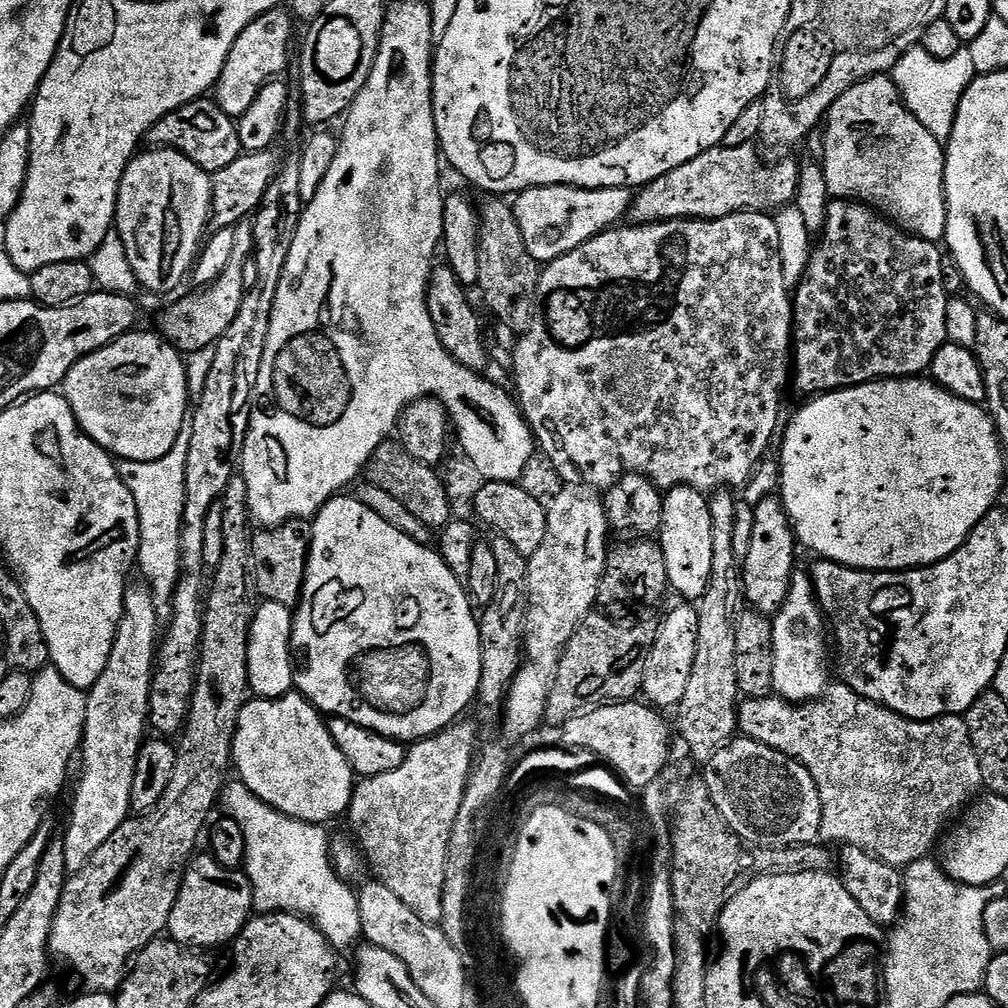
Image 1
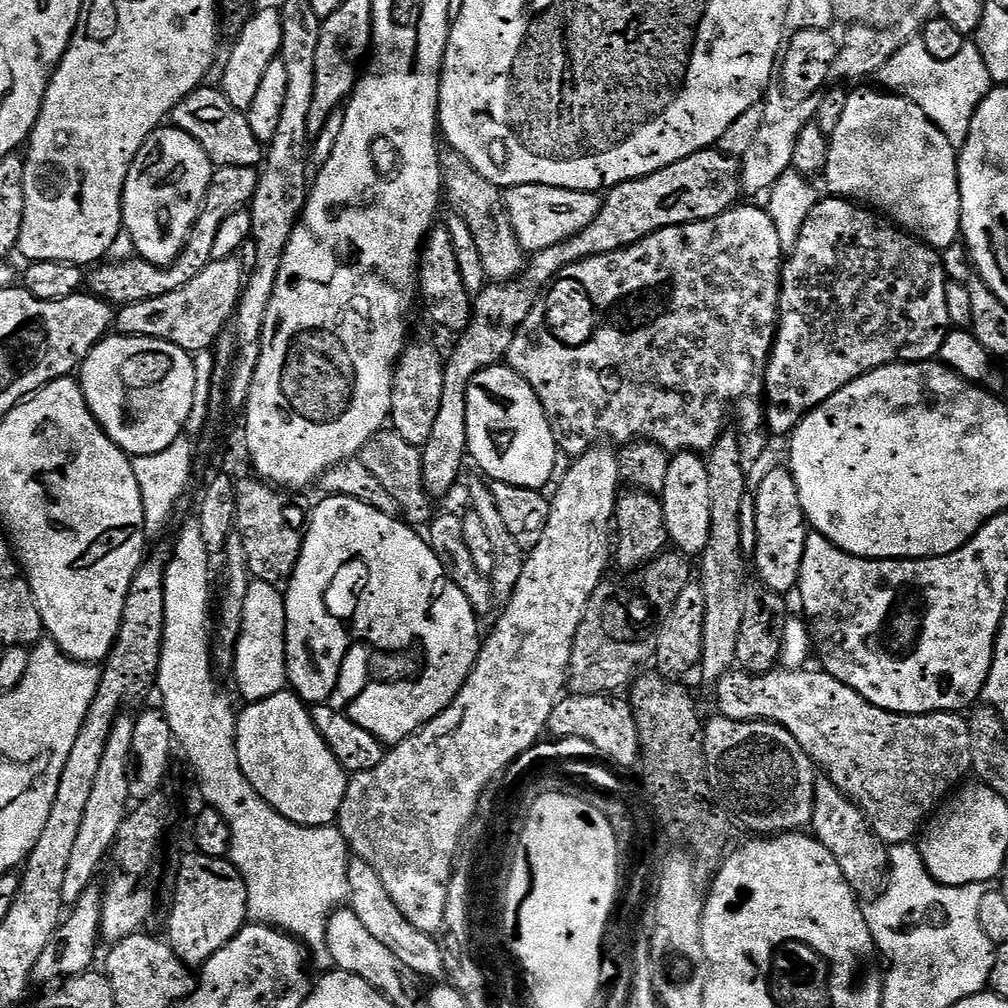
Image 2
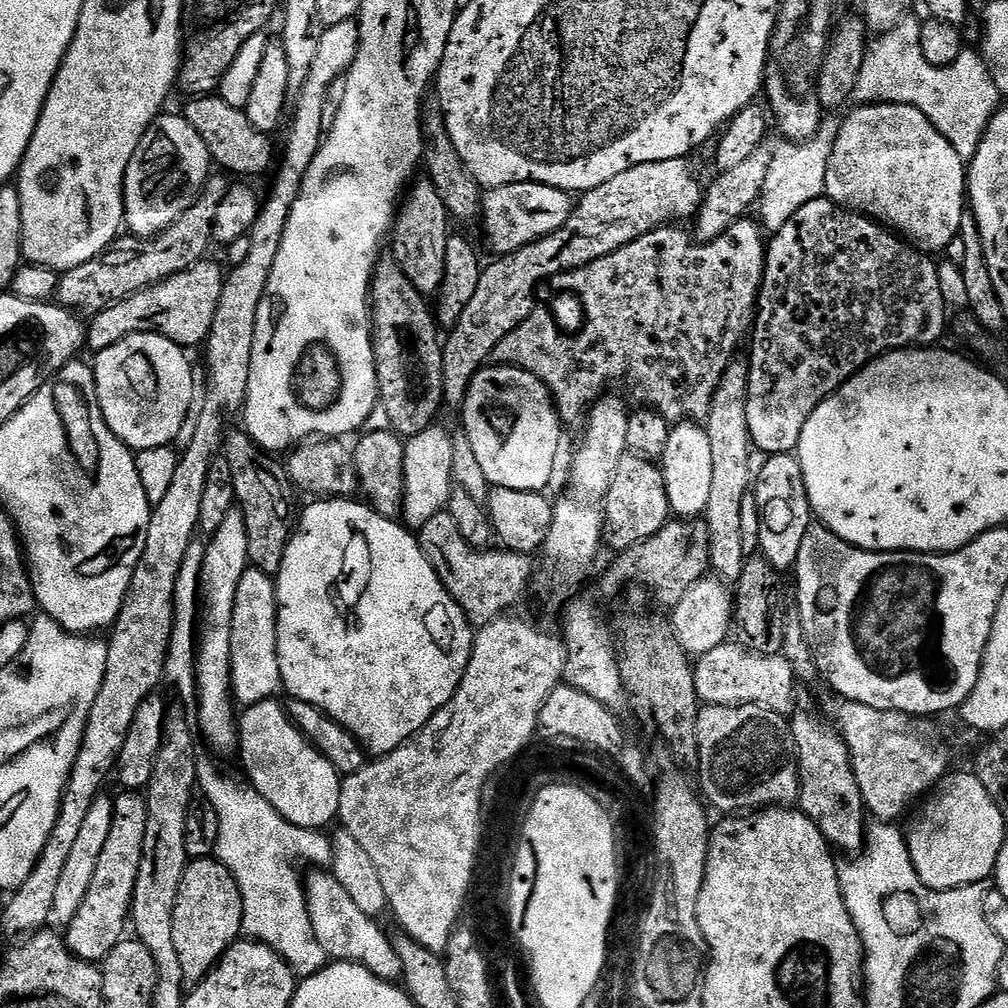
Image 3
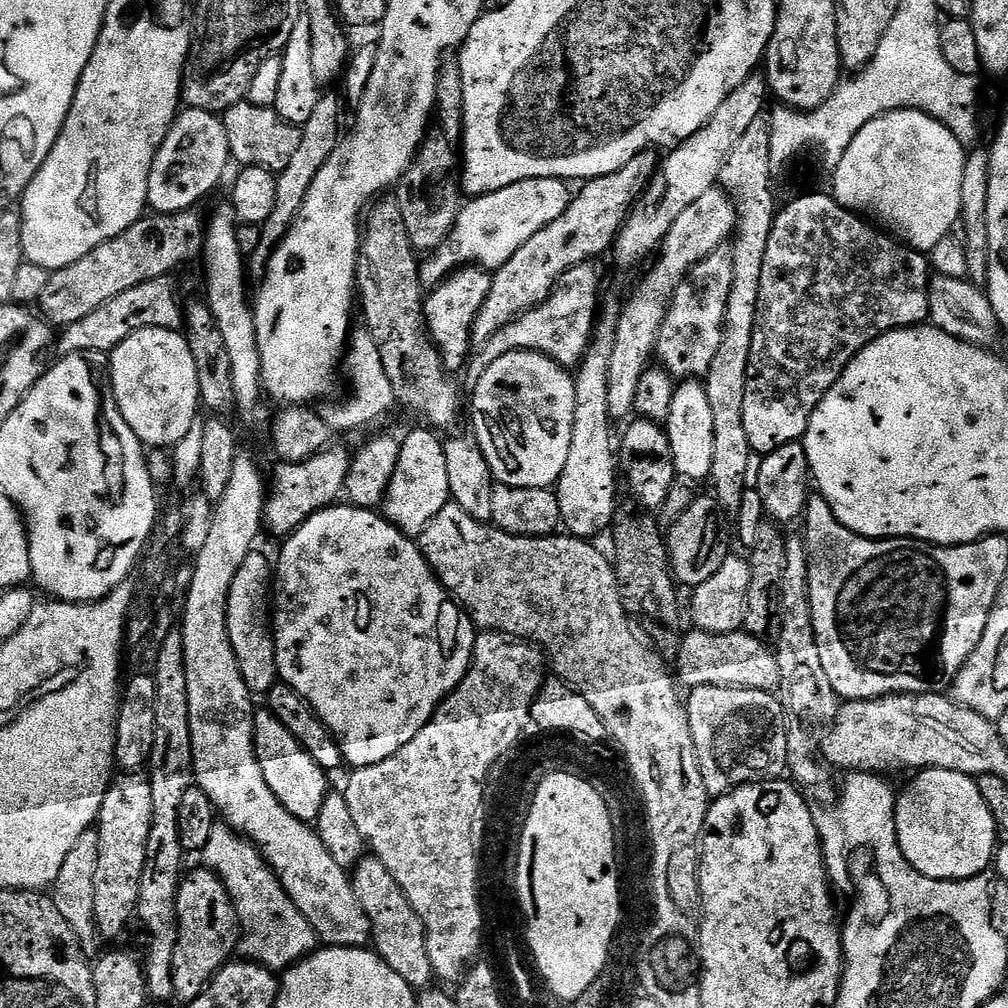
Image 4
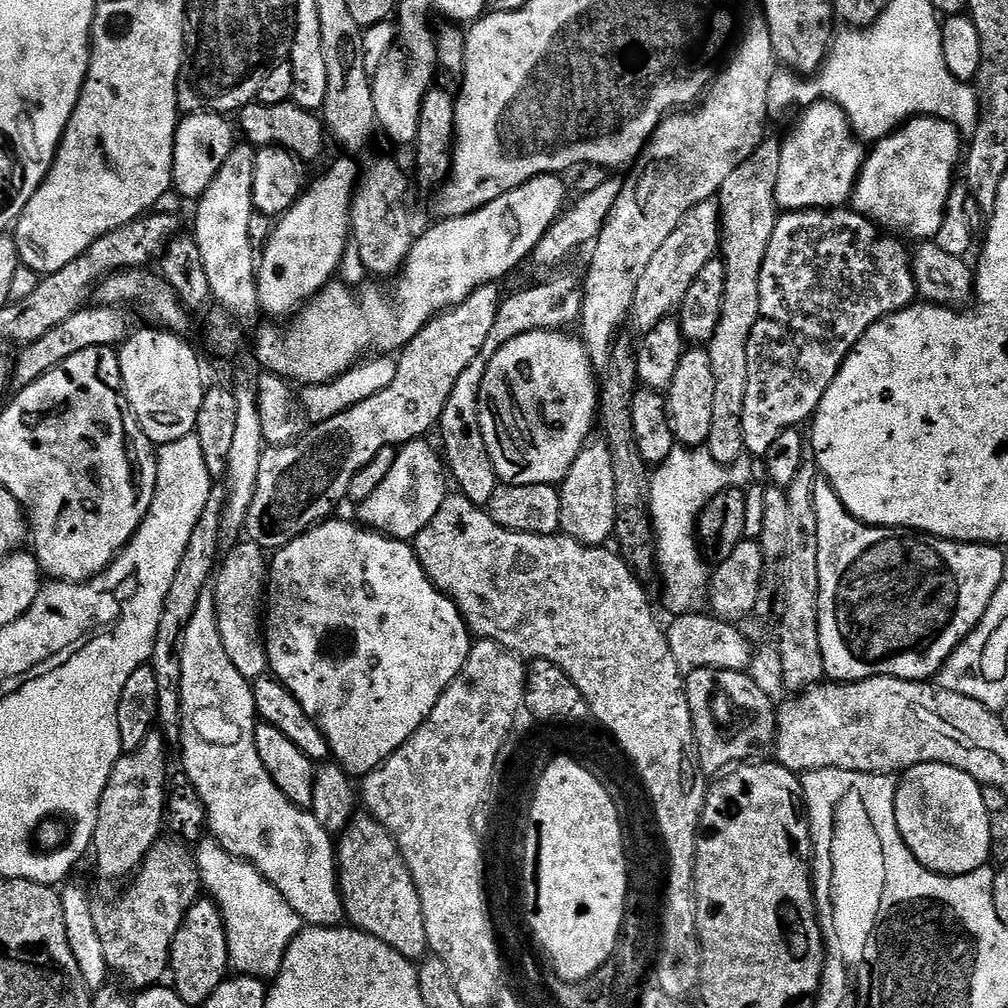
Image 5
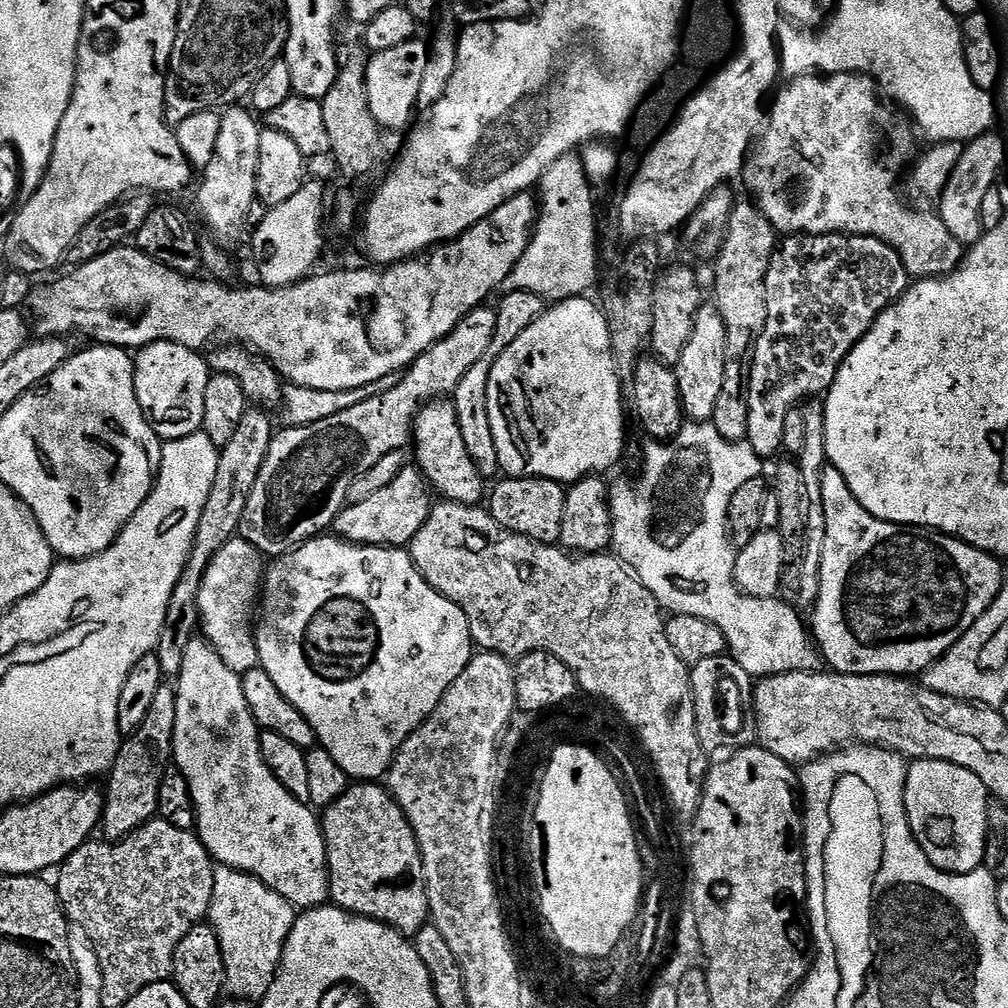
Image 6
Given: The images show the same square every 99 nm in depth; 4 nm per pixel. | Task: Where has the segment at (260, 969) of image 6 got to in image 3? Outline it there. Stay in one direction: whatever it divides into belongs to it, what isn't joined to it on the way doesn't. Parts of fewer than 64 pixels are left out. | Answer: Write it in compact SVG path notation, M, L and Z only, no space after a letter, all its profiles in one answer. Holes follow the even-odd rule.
M205 758L197 766L199 795L204 795L201 797L212 804L214 810L218 810L218 846L214 853L215 859L234 874L234 882L238 882L238 890L242 894L243 935L273 948L290 965L297 977L313 976L323 970L329 959L326 950L318 946L318 938L314 938L314 926L310 922L308 903L304 897L302 872L300 876L296 867L300 860L309 860L312 866L331 865L332 841L323 831L294 826L286 818L282 818L282 814L278 814L278 810L274 810L274 806L270 806L270 802L266 802L266 798L262 798L262 794L258 794L255 788L243 779L240 780L227 776L218 765L211 764Z

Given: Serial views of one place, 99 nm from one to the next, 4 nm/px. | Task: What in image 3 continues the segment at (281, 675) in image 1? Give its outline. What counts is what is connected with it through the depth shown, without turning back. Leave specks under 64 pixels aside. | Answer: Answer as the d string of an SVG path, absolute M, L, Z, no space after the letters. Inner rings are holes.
M249 566L238 582L232 619L232 695L240 706L261 704L281 691L276 653L276 581L260 568Z

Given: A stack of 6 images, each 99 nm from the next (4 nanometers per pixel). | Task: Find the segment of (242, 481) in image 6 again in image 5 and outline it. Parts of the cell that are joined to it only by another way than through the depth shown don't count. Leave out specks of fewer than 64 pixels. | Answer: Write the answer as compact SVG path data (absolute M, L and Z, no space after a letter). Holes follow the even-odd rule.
M220 484L213 488L199 516L198 524L191 531L190 541L187 542L186 553L182 556L178 570L175 571L173 585L166 594L163 602L162 619L158 624L158 634L149 663L154 670L154 679L157 681L158 710L157 725L161 735L167 741L174 742L180 737L181 730L181 660L176 655L181 637L184 635L186 623L194 612L198 598L207 587L207 580L211 579L214 572L216 548L222 540L224 503L227 500L227 487Z

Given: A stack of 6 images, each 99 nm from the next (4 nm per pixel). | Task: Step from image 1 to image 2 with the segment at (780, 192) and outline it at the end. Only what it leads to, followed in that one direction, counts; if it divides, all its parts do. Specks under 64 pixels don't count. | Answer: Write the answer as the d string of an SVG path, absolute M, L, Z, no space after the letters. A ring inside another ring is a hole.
M715 147L704 148L654 174L627 180L607 189L598 216L590 222L590 226L586 226L586 230L535 253L515 280L492 282L479 292L472 306L470 322L459 333L457 340L460 341L453 346L452 353L447 353L444 361L442 406L438 406L434 430L430 430L430 438L422 446L422 482L428 495L442 498L461 479L460 467L468 456L466 390L474 374L493 368L507 357L510 342L514 342L514 334L520 329L520 324L526 322L538 297L562 269L580 260L589 260L592 256L629 248L663 228L721 216L741 196L739 163Z

